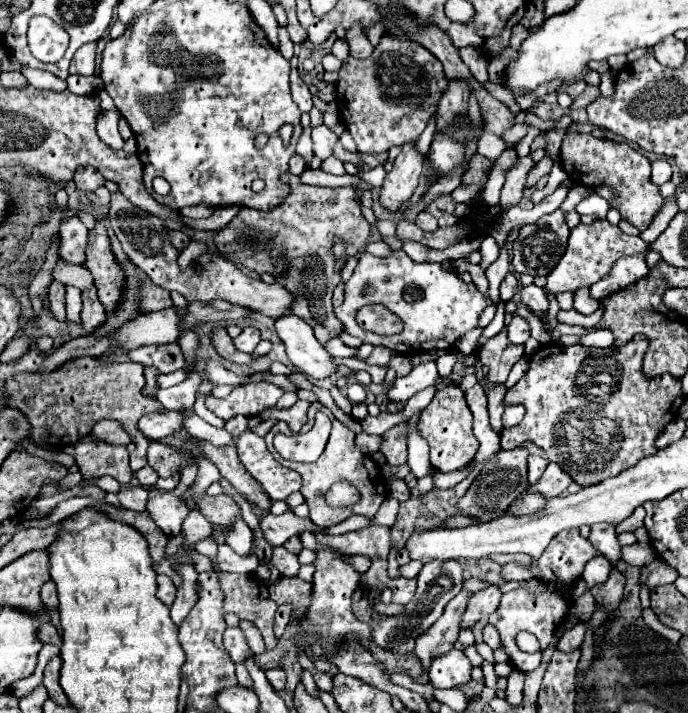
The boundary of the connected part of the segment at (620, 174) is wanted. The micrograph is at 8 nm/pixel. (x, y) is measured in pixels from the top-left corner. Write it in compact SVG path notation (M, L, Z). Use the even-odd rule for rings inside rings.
M565 135L561 143L561 165L573 183L583 183L589 187L597 185L613 187L619 199L615 199L610 206L617 207L621 211L621 217L639 227L641 231L649 227L651 219L661 209L663 197L659 195L659 189L651 183L645 183L651 175L649 159L625 143L615 143L595 135Z

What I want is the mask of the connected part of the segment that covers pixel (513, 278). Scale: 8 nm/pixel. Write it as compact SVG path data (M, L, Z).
M507 273L507 277L505 277L503 283L501 283L501 299L503 299L503 301L509 301L509 299L517 293L517 289L519 289L519 279L517 279L517 275L515 275L515 273Z

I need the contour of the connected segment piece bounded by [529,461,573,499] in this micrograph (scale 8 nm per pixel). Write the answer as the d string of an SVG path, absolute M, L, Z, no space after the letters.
M549 463L543 477L529 487L529 491L539 491L543 493L547 499L557 497L563 489L567 489L573 483L573 479L569 479L569 475L565 475L565 471L561 471L561 467L557 467L557 463Z

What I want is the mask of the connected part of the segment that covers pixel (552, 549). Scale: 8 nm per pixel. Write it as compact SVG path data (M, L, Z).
M569 529L569 531L561 531L559 535L555 535L551 539L551 543L547 545L547 549L543 551L543 555L539 559L533 559L533 563L529 567L521 567L517 563L507 563L503 565L503 579L505 581L511 581L511 579L541 579L541 585L537 589L537 593L527 593L525 589L515 589L515 591L509 591L501 597L501 603L497 607L497 611L493 615L489 615L489 623L497 627L499 635L501 635L501 643L511 659L511 663L521 669L523 673L525 671L533 671L539 667L541 663L541 651L537 653L523 653L517 643L515 643L515 637L519 631L529 631L533 633L539 643L541 643L541 649L545 649L549 643L551 643L551 635L553 631L565 621L567 613L569 613L569 599L571 599L571 587L573 583L581 577L583 573L583 567L585 563L595 557L599 551L595 547L591 547L591 543L587 539L581 537L579 529Z

